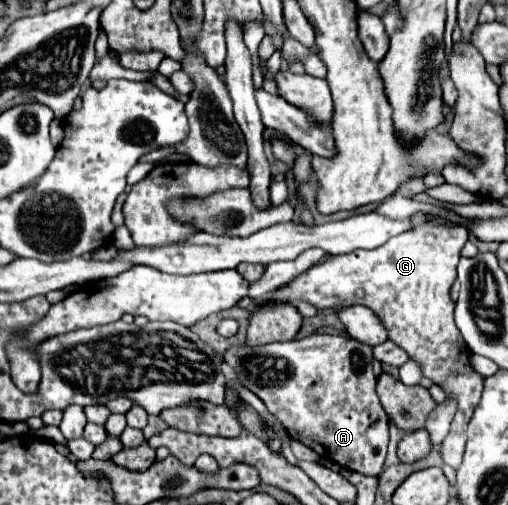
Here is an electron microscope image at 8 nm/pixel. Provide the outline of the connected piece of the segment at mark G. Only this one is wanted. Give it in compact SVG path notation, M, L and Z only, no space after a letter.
M415 212L409 220L411 230L391 238L383 246L373 250L355 250L351 254L331 256L325 262L297 276L293 282L289 282L275 294L267 294L263 298L253 300L255 306L271 300L277 302L307 300L319 310L335 308L337 304L345 306L363 304L371 308L375 314L379 314L389 332L389 338L397 346L401 346L411 360L421 364L423 376L439 384L447 396L459 400L451 432L441 444L443 462L457 468L463 460L465 450L465 436L459 430L467 430L469 418L477 408L483 390L483 376L477 374L469 364L469 348L459 334L459 328L455 326L453 320L455 304L449 298L449 290L457 278L457 262L461 258L465 242L469 240L469 232L463 226L455 226L453 220L439 214Z

